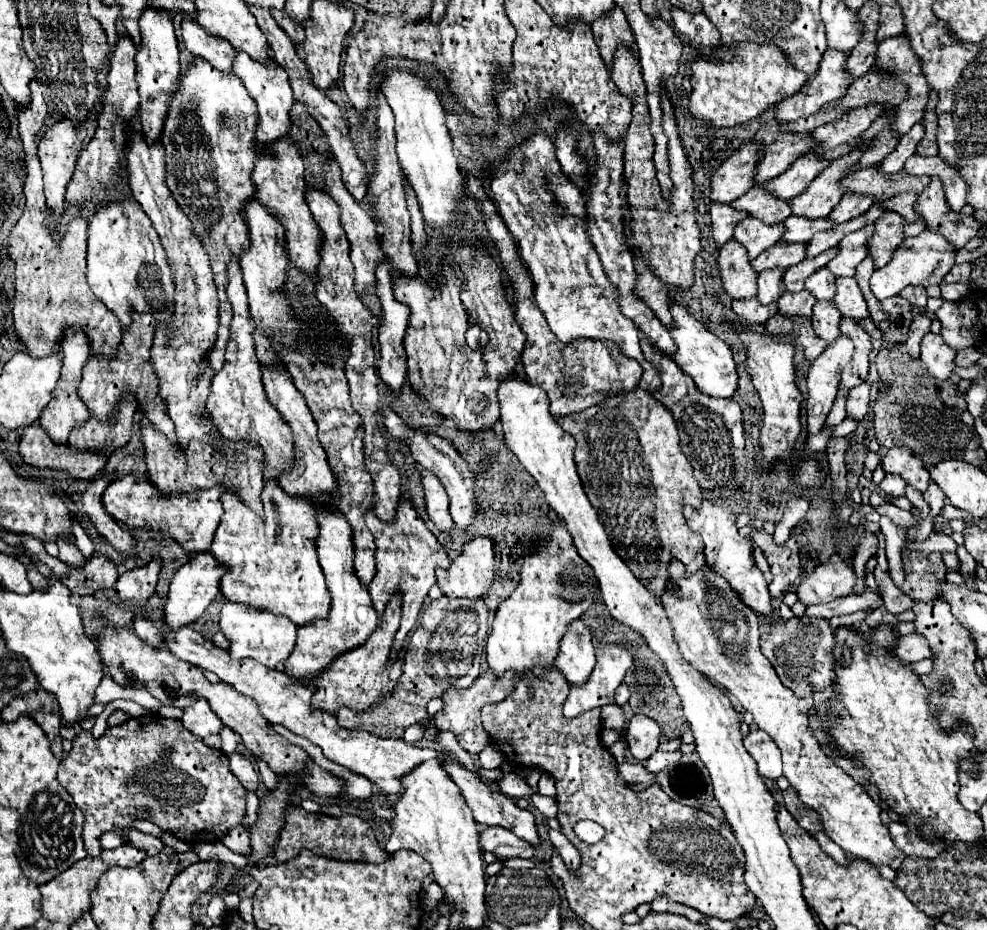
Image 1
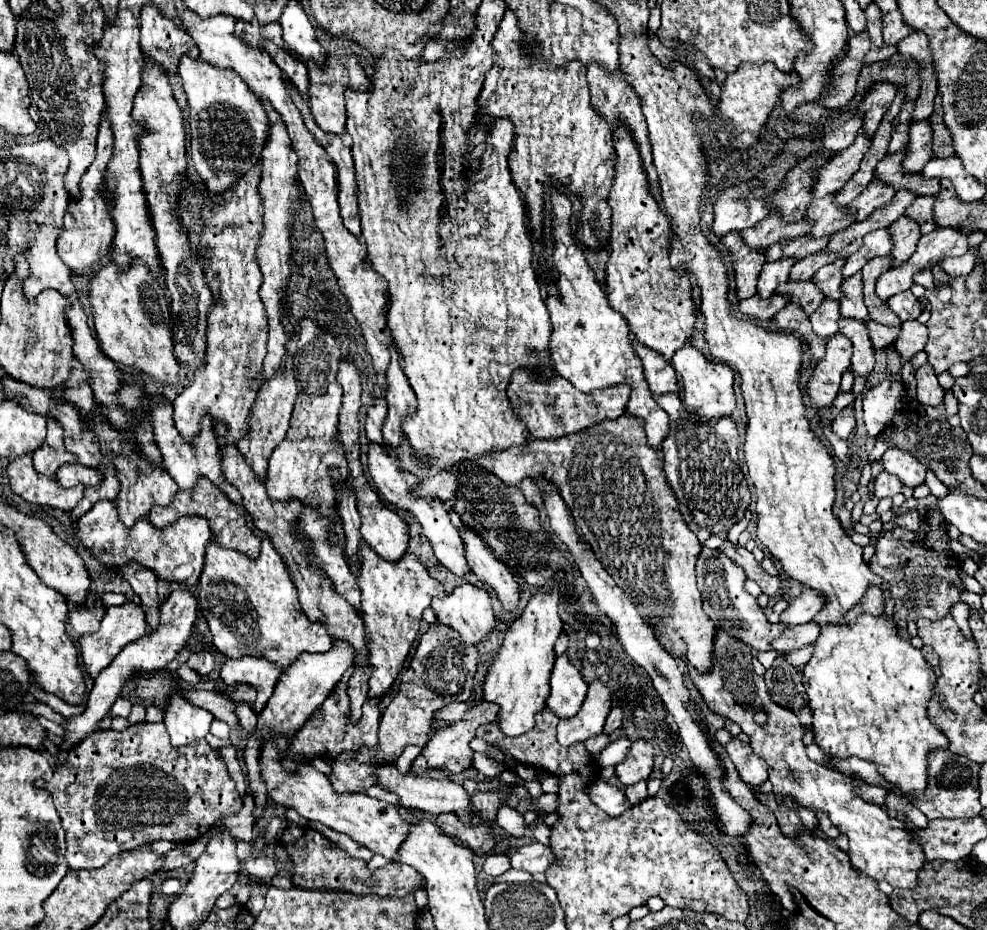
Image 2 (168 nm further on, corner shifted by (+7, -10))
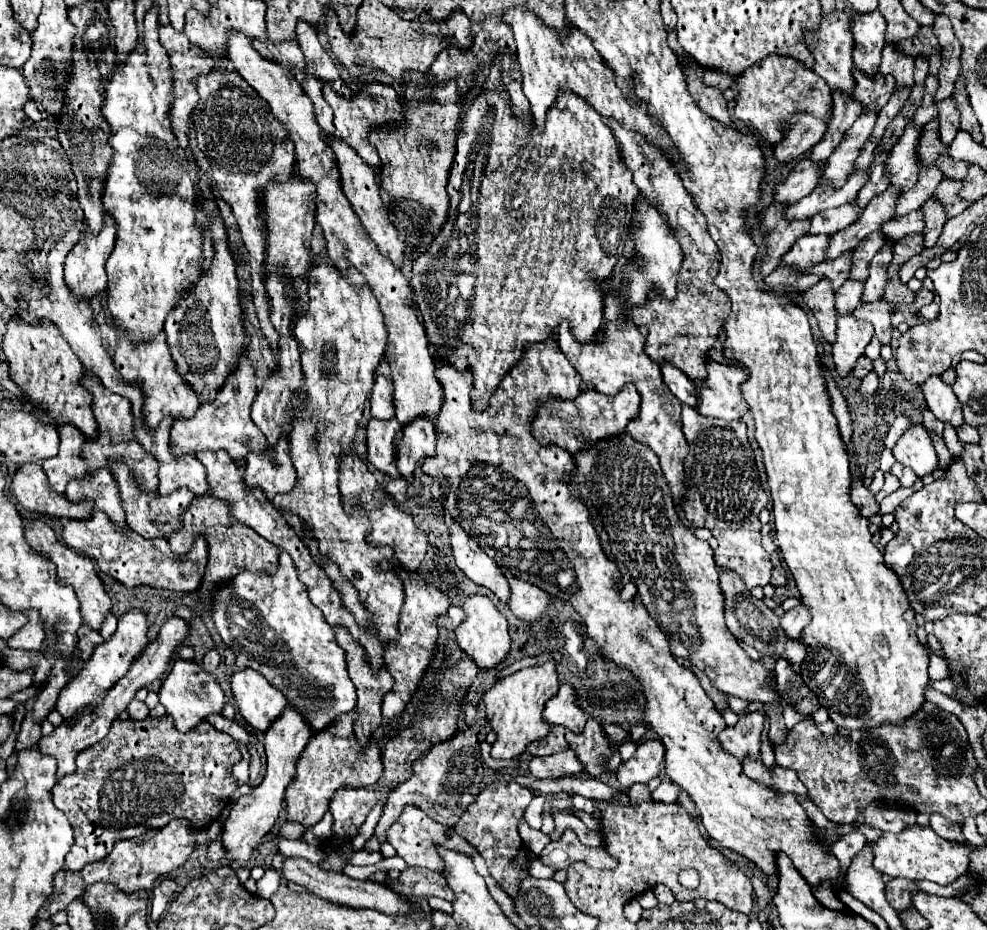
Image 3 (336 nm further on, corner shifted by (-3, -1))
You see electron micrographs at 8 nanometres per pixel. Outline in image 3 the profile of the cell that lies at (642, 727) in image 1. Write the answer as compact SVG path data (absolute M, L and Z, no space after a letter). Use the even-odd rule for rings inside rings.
M643 740L631 760L617 768L619 784L629 790L633 784L647 784L651 778L659 776L665 758L665 746L661 740Z

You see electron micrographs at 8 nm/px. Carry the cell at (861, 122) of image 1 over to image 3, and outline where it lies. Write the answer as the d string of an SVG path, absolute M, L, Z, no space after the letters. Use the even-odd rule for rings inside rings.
M885 44L879 72L891 72L897 78L897 86L911 86L911 74L915 68L913 64L913 56L907 56L901 50L897 50L895 44Z

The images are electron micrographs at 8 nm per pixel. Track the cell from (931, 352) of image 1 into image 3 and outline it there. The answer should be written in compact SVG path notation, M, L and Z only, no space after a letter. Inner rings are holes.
M931 376L921 390L925 394L927 408L935 414L937 420L949 422L955 430L963 424L959 400L955 394L951 394L951 386L947 386L939 376Z

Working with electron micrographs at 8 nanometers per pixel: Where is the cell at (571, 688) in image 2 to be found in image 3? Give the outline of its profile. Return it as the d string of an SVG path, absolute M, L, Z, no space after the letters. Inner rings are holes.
M563 684L555 698L551 698L543 710L543 720L551 726L563 726L575 734L581 734L587 722L583 710L575 706L575 690L569 684Z

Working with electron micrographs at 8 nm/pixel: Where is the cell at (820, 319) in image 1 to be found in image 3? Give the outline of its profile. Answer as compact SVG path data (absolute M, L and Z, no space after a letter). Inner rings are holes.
M847 280L837 292L837 314L853 314L855 306L861 302L863 294L863 282L859 280Z

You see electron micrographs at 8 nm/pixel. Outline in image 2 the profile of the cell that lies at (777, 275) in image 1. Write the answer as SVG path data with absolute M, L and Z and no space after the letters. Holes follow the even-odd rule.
M781 259L777 263L769 263L769 267L763 267L757 283L757 295L761 299L769 299L779 285L789 281L789 267L793 263L793 259Z

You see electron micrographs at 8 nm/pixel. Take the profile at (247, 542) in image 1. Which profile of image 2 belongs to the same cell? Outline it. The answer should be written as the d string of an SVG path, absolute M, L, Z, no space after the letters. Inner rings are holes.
M213 537L209 541L207 553L205 553L205 567L199 579L199 609L207 617L209 629L213 633L213 645L223 651L227 657L237 655L265 655L265 659L281 665L283 669L297 659L301 651L309 653L325 653L331 647L331 637L321 621L311 621L305 611L299 605L297 589L293 581L289 579L289 573L277 555L273 551L273 543L261 543L261 555L257 559L249 559L247 555L221 547L219 541Z

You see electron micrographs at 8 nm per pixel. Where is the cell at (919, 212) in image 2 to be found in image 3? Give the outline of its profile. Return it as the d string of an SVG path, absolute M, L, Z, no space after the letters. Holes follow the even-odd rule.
M943 178L935 190L935 198L939 198L939 202L943 204L947 216L957 216L971 206L971 202L959 198L959 190L961 190L961 180L953 180L953 178Z

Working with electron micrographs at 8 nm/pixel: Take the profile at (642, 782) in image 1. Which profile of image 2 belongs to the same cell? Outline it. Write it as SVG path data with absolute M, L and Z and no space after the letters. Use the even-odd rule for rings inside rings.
M601 777L595 779L595 783L591 785L591 799L607 815L613 815L613 817L619 817L621 813L625 813L631 807L631 803L627 801L625 793L619 787L615 787L615 785L609 785Z

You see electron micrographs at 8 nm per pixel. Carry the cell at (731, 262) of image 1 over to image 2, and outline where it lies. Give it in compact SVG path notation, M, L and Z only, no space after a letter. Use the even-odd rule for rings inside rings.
M729 233L721 239L721 243L727 247L727 253L733 257L733 269L735 269L735 291L739 299L747 299L755 295L757 287L757 277L763 267L761 255L765 251L749 251L745 243L741 243L741 235Z

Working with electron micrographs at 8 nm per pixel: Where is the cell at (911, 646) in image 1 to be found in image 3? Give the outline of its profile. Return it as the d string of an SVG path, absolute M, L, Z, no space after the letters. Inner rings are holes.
M931 654L931 662L929 662L929 680L935 682L935 680L943 680L943 678L949 678L947 662L945 662L943 656Z

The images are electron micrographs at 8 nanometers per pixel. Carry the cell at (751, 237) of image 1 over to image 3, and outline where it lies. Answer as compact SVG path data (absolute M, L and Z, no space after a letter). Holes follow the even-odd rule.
M869 168L857 170L851 174L849 182L843 188L833 188L831 182L821 182L807 198L791 204L785 212L787 218L791 220L803 220L803 218L813 218L815 214L827 210L827 208L837 208L841 204L853 202L857 198L857 192L867 184L869 178Z

